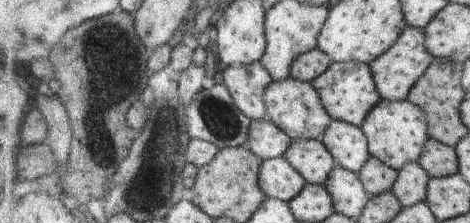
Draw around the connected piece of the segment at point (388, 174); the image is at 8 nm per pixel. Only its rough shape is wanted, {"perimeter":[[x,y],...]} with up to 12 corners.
{"perimeter":[[372,155],[360,175],[373,197],[392,191],[400,171]]}

